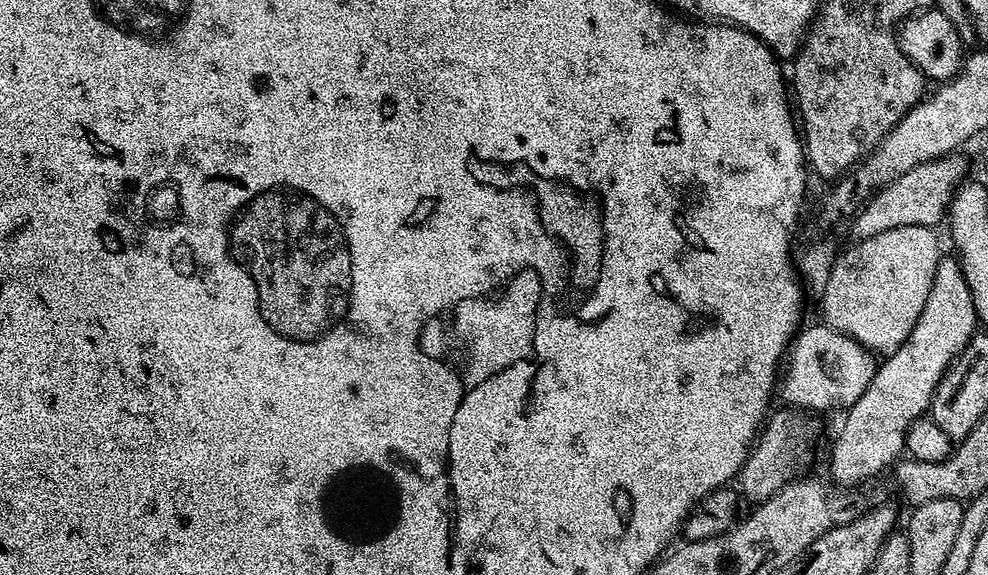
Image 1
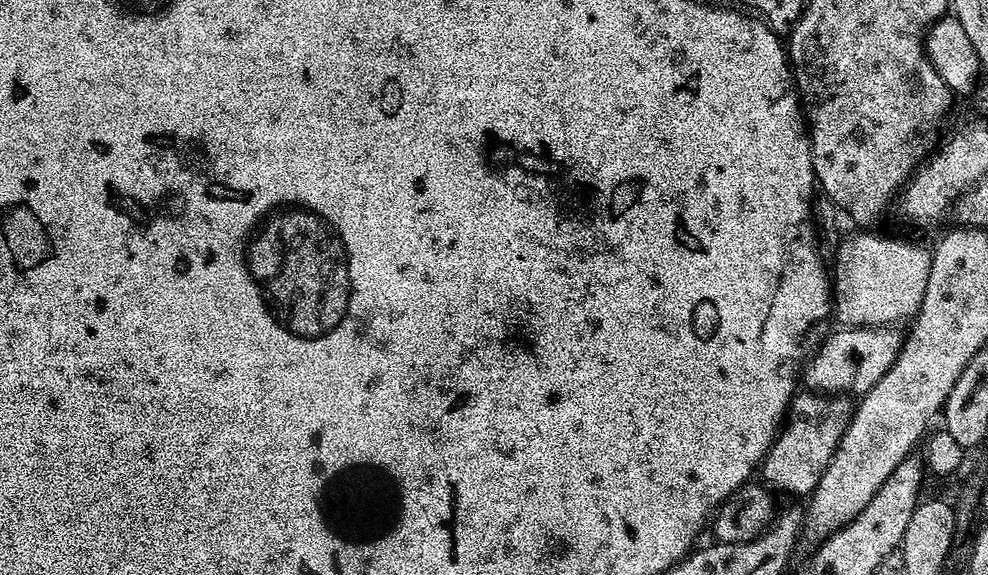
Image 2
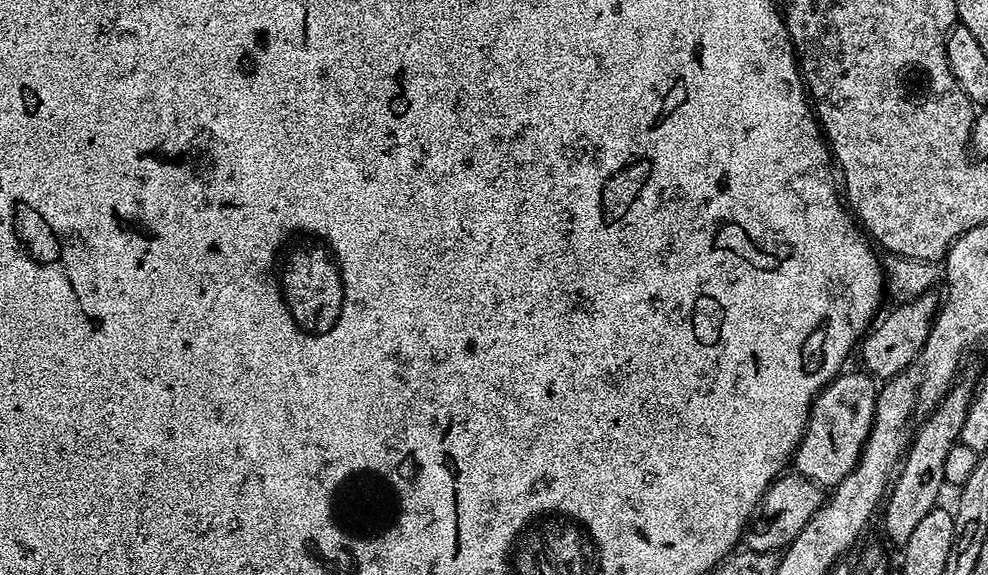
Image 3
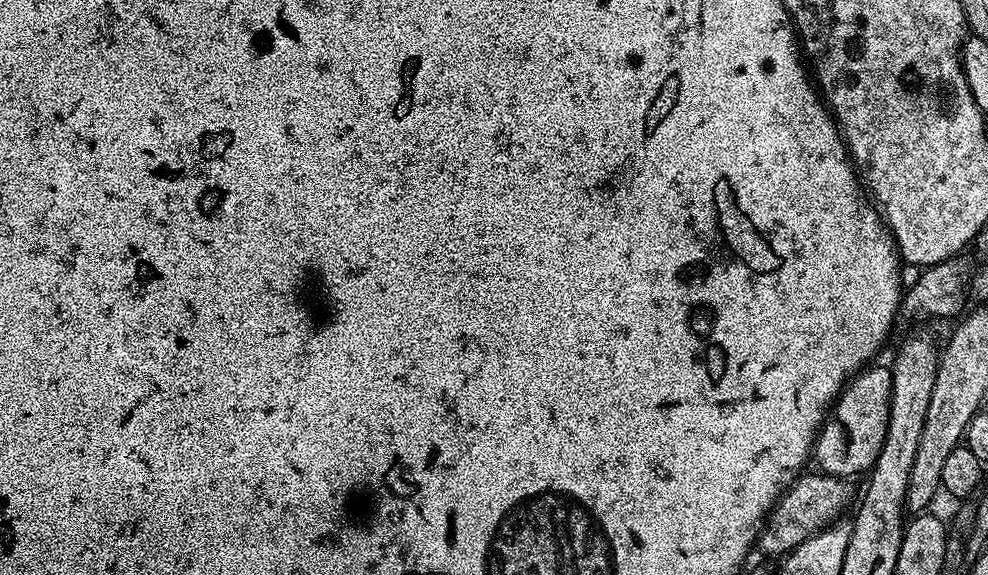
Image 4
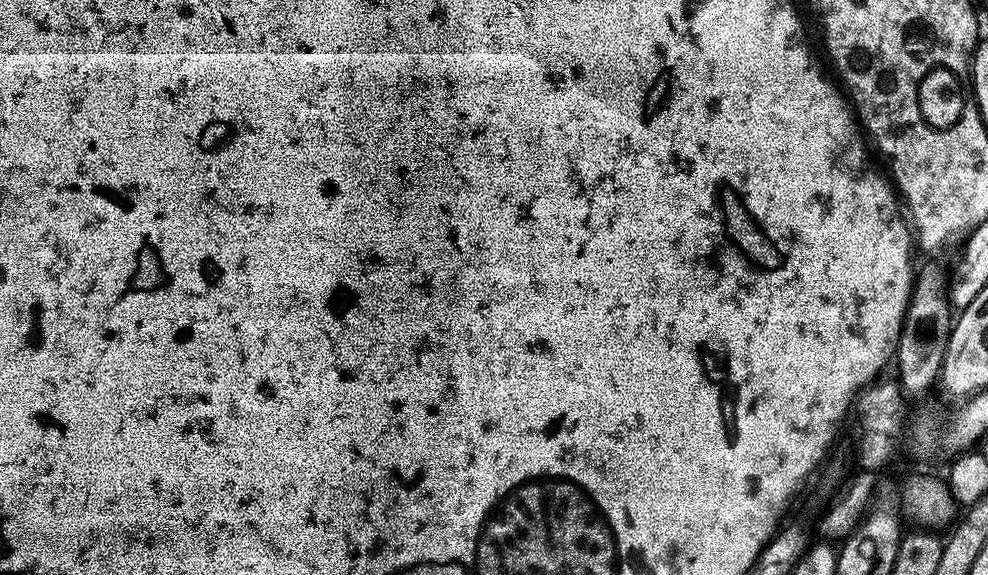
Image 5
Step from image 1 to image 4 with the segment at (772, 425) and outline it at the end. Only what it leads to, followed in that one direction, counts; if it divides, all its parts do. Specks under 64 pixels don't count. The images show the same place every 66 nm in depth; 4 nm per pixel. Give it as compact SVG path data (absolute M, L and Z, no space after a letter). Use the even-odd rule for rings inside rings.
M867 367L851 377L833 401L813 444L813 459L823 473L839 479L865 475L871 471L885 442L892 397L892 372L889 367Z

